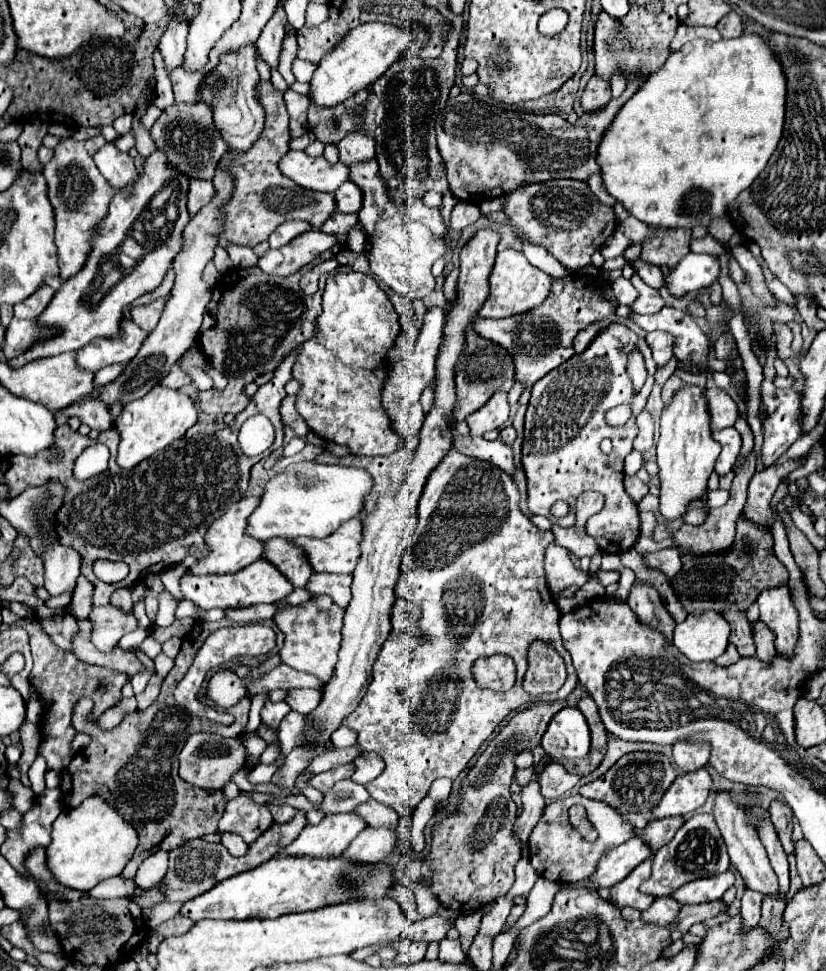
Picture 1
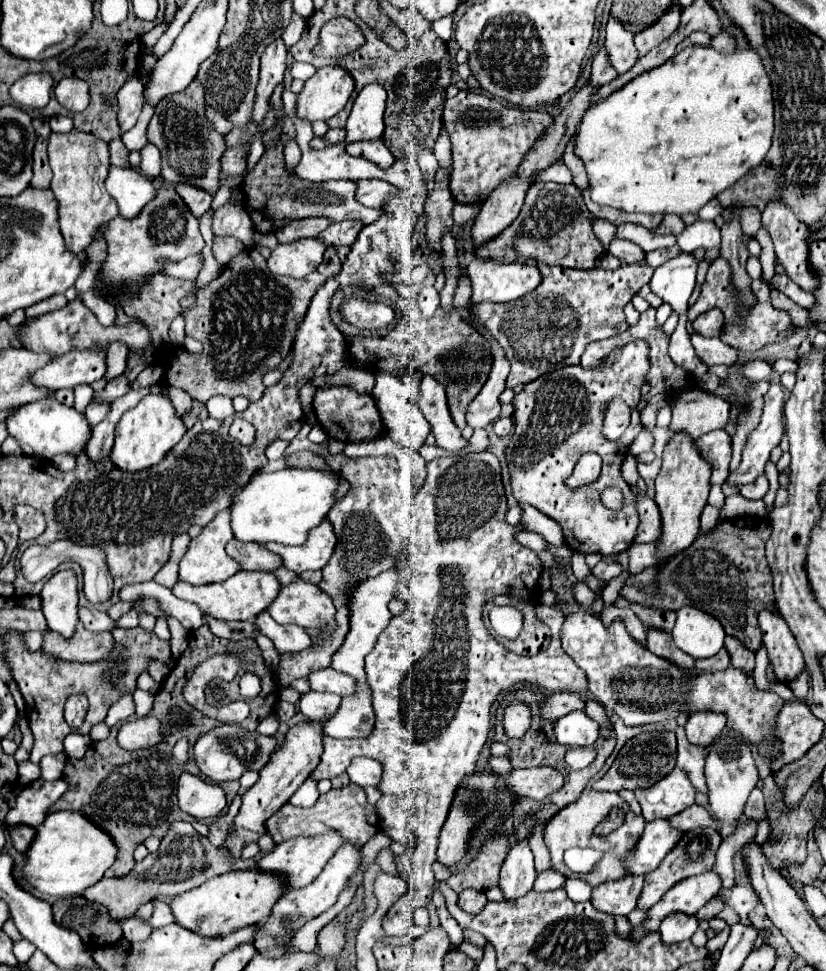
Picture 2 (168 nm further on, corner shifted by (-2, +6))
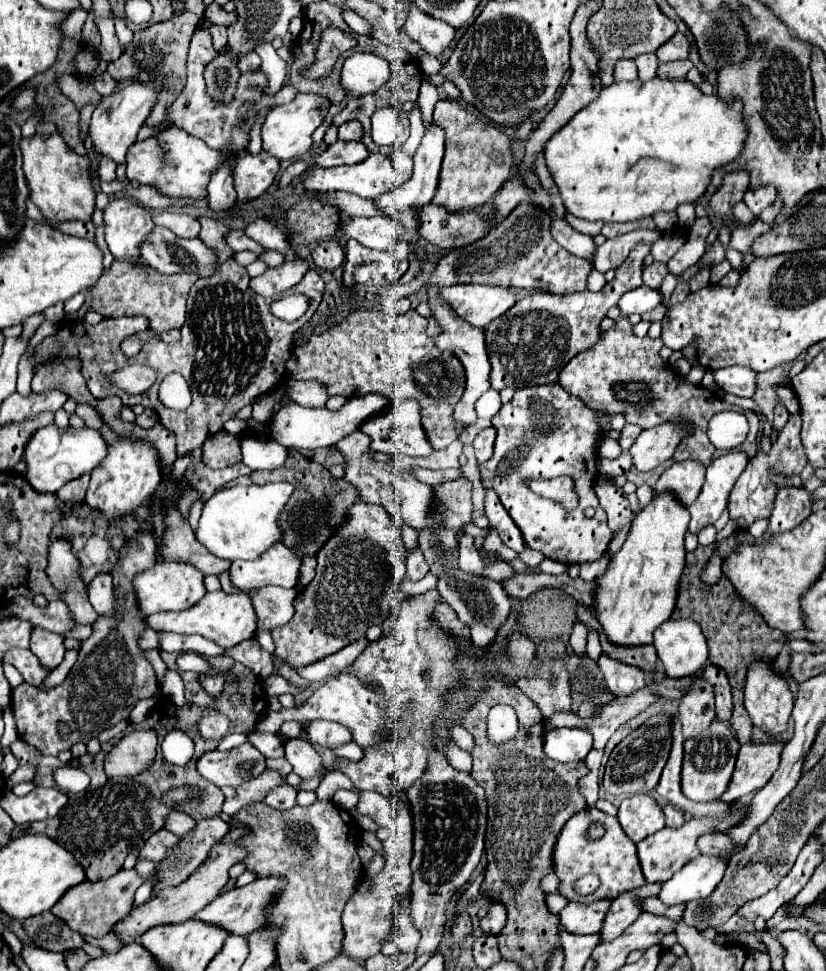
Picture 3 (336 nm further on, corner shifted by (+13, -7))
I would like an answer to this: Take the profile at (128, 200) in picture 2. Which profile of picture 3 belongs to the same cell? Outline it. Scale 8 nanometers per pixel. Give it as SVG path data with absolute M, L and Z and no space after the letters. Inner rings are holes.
M117 199L109 201L103 219L105 241L111 255L115 259L141 257L141 245L155 227L149 209L127 199Z

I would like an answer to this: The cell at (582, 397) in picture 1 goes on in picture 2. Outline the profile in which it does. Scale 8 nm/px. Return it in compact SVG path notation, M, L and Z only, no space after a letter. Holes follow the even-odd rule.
M632 340L614 350L602 364L594 368L576 364L554 370L532 380L520 394L514 396L516 430L506 450L512 492L520 504L530 504L560 522L566 546L572 552L596 552L602 556L620 554L626 552L634 542L640 522L636 512L636 494L624 482L620 466L628 456L632 440L642 430L636 404L640 400L640 388L646 382L646 372L650 372L648 342ZM616 396L624 398L624 402L632 408L632 418L626 432L618 440L608 440L602 434L604 416L608 400ZM584 452L596 452L602 458L602 472L596 482L584 488L568 488L566 478ZM608 486L618 486L624 492L626 506L618 512L600 502L600 494Z

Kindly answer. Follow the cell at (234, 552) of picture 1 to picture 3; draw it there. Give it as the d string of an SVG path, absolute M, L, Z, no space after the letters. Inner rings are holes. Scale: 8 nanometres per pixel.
M165 563L153 565L151 569L137 573L131 585L133 585L135 599L137 599L137 605L139 605L143 619L147 619L149 615L159 613L159 611L189 609L205 595L203 575L197 573L197 569L193 569L193 565L165 565Z

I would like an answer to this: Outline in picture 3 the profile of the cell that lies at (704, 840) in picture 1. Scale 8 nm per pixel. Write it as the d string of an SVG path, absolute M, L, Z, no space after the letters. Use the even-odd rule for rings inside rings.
M643 885L641 889L635 889L635 891L629 891L629 893L623 893L619 895L607 915L605 915L605 921L603 921L603 927L601 927L601 941L613 941L615 937L619 937L627 927L629 923L633 923L639 913L641 913L641 905L637 905L637 897L649 897L649 895L657 895L661 889L661 885Z

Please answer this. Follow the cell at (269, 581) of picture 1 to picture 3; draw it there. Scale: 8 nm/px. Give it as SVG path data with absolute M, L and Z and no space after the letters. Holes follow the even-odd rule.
M225 591L207 593L193 609L177 611L177 613L155 613L153 617L145 619L145 627L159 631L159 633L181 633L181 635L203 635L217 641L221 647L235 647L245 639L251 639L257 629L257 613L253 609L253 601L247 593L229 595Z

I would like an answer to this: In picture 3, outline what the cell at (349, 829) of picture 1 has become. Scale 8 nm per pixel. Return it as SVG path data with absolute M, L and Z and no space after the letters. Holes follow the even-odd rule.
M269 877L269 879L255 879L253 883L249 883L241 889L223 891L219 897L215 897L211 903L207 903L201 911L197 911L193 915L193 919L221 927L229 935L249 935L251 931L261 929L265 925L267 907L273 901L273 897L277 895L277 889L281 889L281 885L285 885L285 881L281 881L279 877Z

